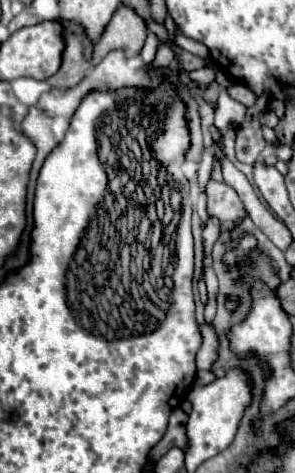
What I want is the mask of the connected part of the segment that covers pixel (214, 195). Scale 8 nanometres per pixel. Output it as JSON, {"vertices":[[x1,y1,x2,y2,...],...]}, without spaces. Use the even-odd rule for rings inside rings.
{"vertices":[[210,178,206,184,206,198,208,216,220,220,220,232,232,232,238,224,242,224,246,210,238,194,230,186]]}

